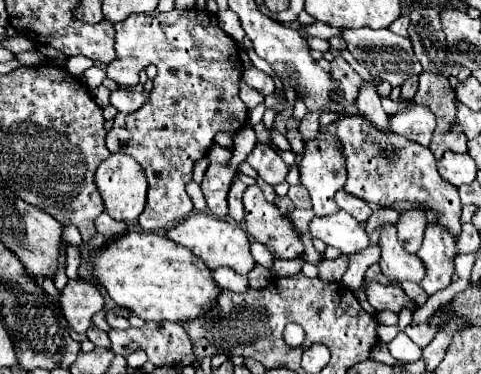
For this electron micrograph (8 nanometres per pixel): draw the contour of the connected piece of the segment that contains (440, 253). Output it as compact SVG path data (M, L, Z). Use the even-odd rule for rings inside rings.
M436 223L428 225L424 243L416 251L416 257L426 267L426 275L420 281L420 287L426 291L428 297L450 285L454 275L454 255L456 255L454 237Z

